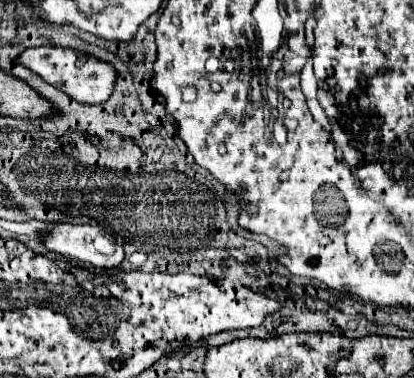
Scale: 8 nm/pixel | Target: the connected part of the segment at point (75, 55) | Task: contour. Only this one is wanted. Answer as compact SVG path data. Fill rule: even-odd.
M44 45L44 47L26 49L18 61L30 71L34 71L36 75L40 75L44 81L48 81L50 85L54 85L56 89L68 93L78 103L96 103L96 105L104 103L112 95L114 83L118 79L118 73L110 63L100 61L96 57L86 55L84 51L70 49L70 47L64 49L58 45Z

